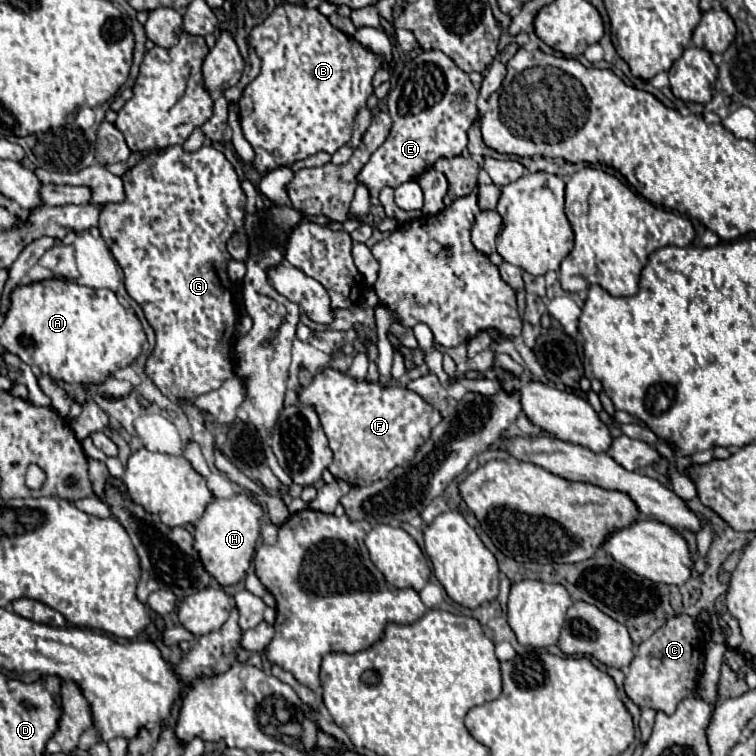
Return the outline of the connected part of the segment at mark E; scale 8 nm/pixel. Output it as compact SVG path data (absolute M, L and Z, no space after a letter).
M424 50L418 54L404 66L396 86L386 96L392 130L386 142L358 172L358 182L368 188L370 196L378 196L384 186L398 188L404 182L416 180L438 158L460 156L468 144L468 128L480 116L476 98L478 90L468 74L446 54L440 54L440 50Z

